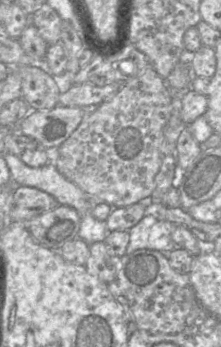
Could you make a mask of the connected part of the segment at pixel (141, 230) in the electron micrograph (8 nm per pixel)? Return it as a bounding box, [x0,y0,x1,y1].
[126,214,181,254]

